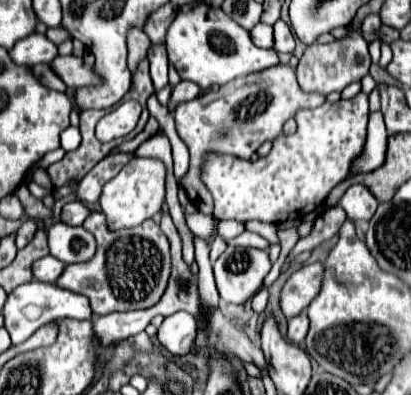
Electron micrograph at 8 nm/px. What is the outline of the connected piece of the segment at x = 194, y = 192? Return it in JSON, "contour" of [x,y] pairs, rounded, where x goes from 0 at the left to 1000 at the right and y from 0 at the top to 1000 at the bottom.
{"contour":[[[672,162],[637,182],[618,182],[618,187],[574,197],[535,218],[530,233],[506,228],[462,258],[443,258],[443,268],[433,268],[423,284],[423,304],[428,304],[428,329],[438,349],[453,359],[462,380],[462,430],[443,451],[438,466],[453,476],[453,491],[467,506],[467,516],[506,547],[521,537],[516,491],[491,461],[496,405],[511,385],[560,390],[569,400],[603,405],[642,359],[667,354],[672,344],[686,339],[691,309],[701,299],[715,299],[720,278],[769,273],[788,263],[788,253],[793,243],[740,233],[725,218],[720,172],[701,162]]]}

